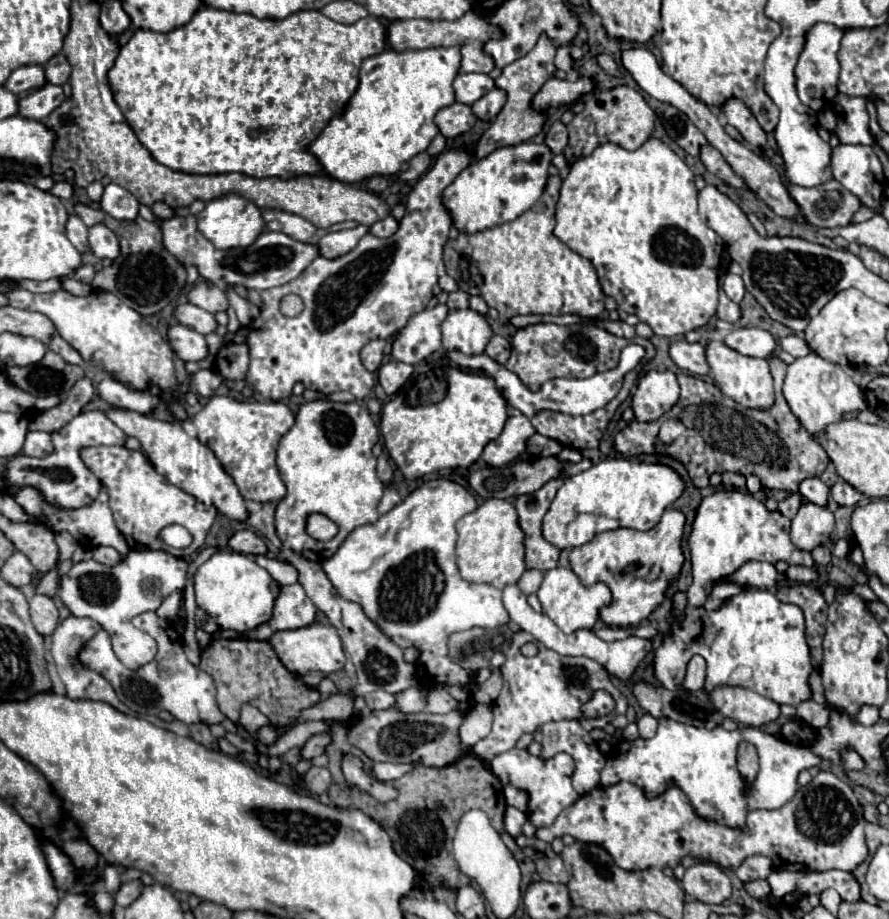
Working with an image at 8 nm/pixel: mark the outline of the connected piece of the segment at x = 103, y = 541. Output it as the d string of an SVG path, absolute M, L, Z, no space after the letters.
M102 486L100 495L89 506L85 508L77 508L77 510L61 510L55 506L49 506L39 492L35 492L35 488L21 488L17 494L13 494L15 500L23 506L23 510L31 516L35 516L41 524L49 526L53 532L61 532L67 530L81 546L113 546L121 556L125 556L129 552L129 546L123 538L123 534L117 530L111 508L109 508L109 496L107 490Z

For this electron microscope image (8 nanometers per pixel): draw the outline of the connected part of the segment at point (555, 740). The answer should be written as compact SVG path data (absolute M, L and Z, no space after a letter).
M559 720L559 722L549 722L543 724L541 728L535 730L535 740L543 746L541 758L551 758L559 752L565 752L573 758L575 762L575 770L573 770L573 788L579 794L587 794L591 788L595 788L599 784L599 772L605 764L605 756L599 752L597 742L581 728L581 724L577 720Z

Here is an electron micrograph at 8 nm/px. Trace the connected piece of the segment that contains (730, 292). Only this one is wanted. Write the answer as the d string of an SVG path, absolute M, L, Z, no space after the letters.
M727 274L725 280L723 280L723 292L725 292L733 302L739 304L739 302L743 300L743 294L745 294L745 286L743 286L741 276Z

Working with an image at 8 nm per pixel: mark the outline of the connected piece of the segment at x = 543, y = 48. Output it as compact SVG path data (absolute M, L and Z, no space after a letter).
M541 34L541 38L537 40L535 48L521 56L519 60L515 60L513 64L505 66L501 70L501 74L495 78L495 86L505 90L507 92L507 102L505 106L501 108L501 112L497 114L497 118L491 122L491 126L481 134L481 138L477 140L477 144L471 148L473 152L473 160L481 160L485 158L487 154L491 154L493 150L497 148L503 148L503 146L515 146L515 144L521 144L521 142L527 142L531 140L533 136L537 136L541 130L543 130L543 124L545 124L545 118L547 118L547 112L539 112L533 108L533 98L537 96L537 92L541 90L541 86L551 80L555 76L555 64L553 64L553 58L555 58L555 44L549 36Z

